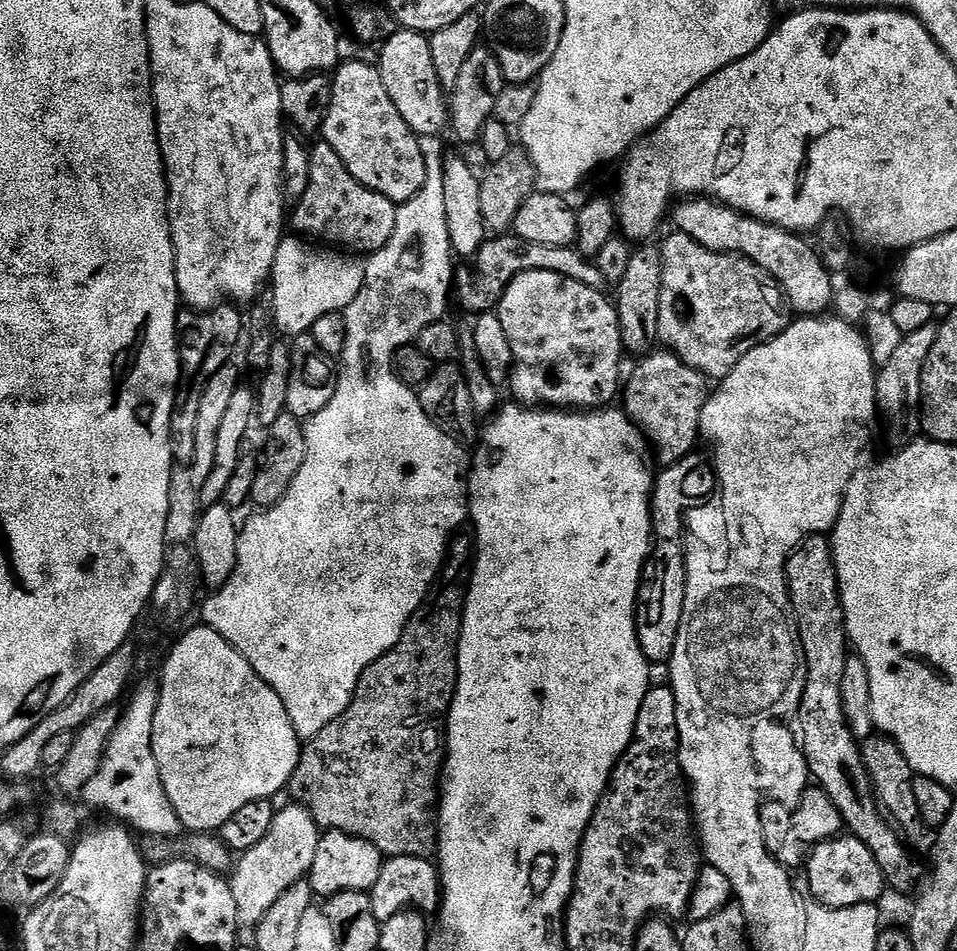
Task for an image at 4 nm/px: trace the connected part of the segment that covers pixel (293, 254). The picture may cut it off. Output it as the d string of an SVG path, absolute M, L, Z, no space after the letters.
M292 234L285 235L274 258L270 281L275 331L285 332L288 338L303 336L311 333L314 322L318 322L322 314L343 312L354 298L358 298L358 290L362 290L364 265L363 259L347 251L317 246Z

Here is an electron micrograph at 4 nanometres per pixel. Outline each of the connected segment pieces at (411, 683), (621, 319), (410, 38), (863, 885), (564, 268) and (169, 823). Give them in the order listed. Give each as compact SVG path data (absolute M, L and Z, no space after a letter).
M457 535L451 541L446 553L446 563L428 597L422 602L422 606L410 618L410 622L402 630L402 638L382 658L378 658L362 674L358 686L352 695L350 706L330 726L326 726L312 740L307 741L301 747L300 761L294 770L294 774L288 779L287 791L292 792L291 799L299 804L301 808L311 812L312 817L321 829L334 832L345 832L351 836L362 838L370 842L385 858L389 856L413 856L423 860L435 857L438 852L438 805L442 795L442 769L446 759L446 721L448 711L452 708L452 699L456 693L456 680L460 677L458 670L458 645L460 645L460 627L464 621L464 602L470 573L474 567L474 540L471 535Z
M640 246L635 249L630 258L630 266L626 270L626 275L622 277L622 282L615 285L614 303L618 322L620 323L620 333L624 343L625 353L630 357L643 358L653 351L658 344L658 306L660 305L660 295L662 294L662 258L659 247Z
M396 30L396 33L379 49L378 67L382 86L390 94L390 102L398 106L398 114L406 118L406 126L417 136L440 136L448 124L446 89L438 82L434 58L430 54L428 36L422 32Z
M841 834L817 846L806 861L808 868L808 888L812 891L811 899L827 908L845 908L859 904L876 904L879 896L886 892L886 881L882 866L878 866L878 858L868 849L858 837L851 834Z
M500 234L495 238L485 239L484 245L478 250L474 257L474 263L469 272L457 271L454 276L454 296L460 299L460 304L471 314L488 314L499 304L502 294L506 294L506 286L514 282L514 278L523 272L530 270L546 270L550 274L562 274L562 278L574 278L574 282L582 282L582 286L590 286L590 290L598 290L602 293L609 291L609 284L606 282L602 270L598 270L595 259L582 255L576 247L566 246L541 246L539 242L526 242L526 238L518 238L515 234Z
M152 678L138 684L135 685L136 693L134 688L127 697L128 709L123 709L118 726L98 766L98 772L90 778L90 782L86 782L82 800L85 800L85 805L93 804L94 807L109 812L112 815L109 817L115 818L121 825L137 833L145 832L145 837L176 838L181 835L182 825L174 806L170 806L170 798L166 798L166 790L162 786L158 762L152 749L154 714L158 714L160 682L159 679Z

